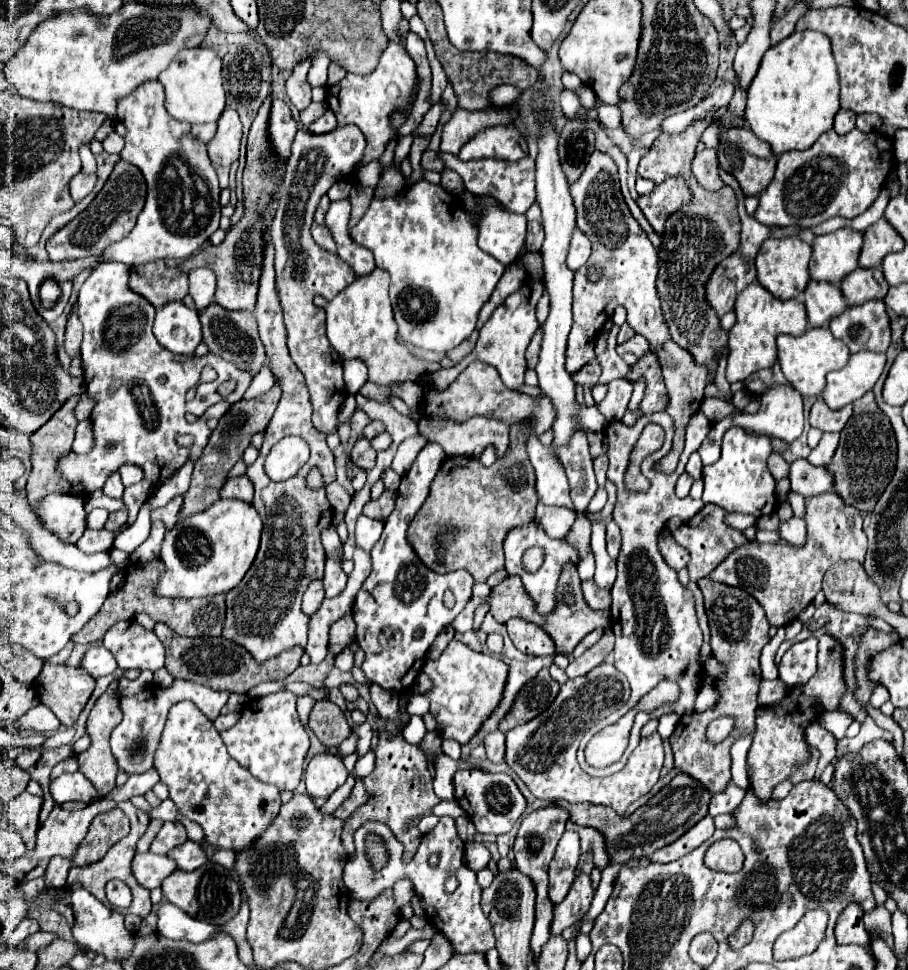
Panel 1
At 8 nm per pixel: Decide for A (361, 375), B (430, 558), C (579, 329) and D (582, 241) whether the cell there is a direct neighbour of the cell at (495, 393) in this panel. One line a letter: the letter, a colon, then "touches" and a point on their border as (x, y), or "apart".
A: apart
B: touches (526, 421)
C: apart
D: apart

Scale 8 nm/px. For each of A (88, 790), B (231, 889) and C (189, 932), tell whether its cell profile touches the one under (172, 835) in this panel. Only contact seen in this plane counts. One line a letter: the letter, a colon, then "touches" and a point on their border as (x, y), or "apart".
A: apart
B: apart
C: apart

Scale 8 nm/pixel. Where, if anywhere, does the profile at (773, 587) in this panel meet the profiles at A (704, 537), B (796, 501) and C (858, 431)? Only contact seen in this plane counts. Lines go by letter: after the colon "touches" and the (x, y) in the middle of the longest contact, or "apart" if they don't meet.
A: touches (727, 556)
B: touches (804, 507)
C: touches (845, 502)

